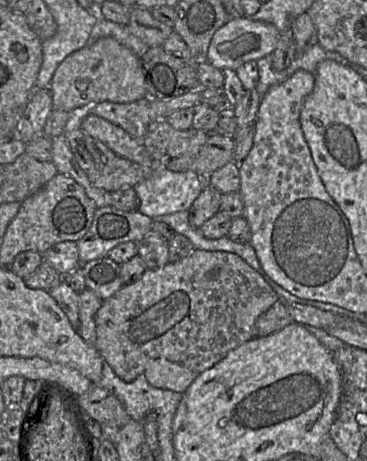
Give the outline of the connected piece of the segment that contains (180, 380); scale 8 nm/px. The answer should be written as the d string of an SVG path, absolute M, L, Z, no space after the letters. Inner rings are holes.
M164 358L149 361L143 375L153 387L184 393L198 373Z

